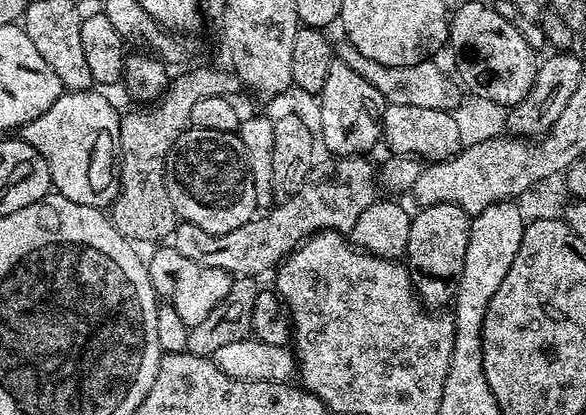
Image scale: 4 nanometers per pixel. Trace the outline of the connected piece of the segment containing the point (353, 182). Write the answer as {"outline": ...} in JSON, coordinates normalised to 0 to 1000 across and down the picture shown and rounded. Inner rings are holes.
{"outline":[[[585,373],[558,386],[558,393],[544,390],[531,407],[514,460],[483,477],[481,492],[476,487],[459,511],[461,528],[435,523],[410,542],[410,552],[396,552],[396,561],[355,561],[355,552],[341,552],[341,542],[305,535],[294,559],[294,593],[300,610],[321,619],[321,629],[334,629],[334,639],[382,648],[399,667],[433,667],[427,663],[466,655],[490,614],[543,557],[596,561],[614,513],[647,477],[648,431],[630,381],[616,373]]]}

